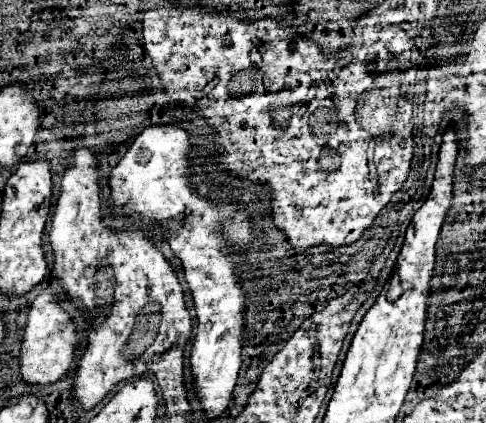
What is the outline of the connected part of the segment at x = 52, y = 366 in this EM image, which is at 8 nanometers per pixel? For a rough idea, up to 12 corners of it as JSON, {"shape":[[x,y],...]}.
{"shape":[[48,286],[20,350],[28,384],[58,382],[78,348],[74,320]]}

